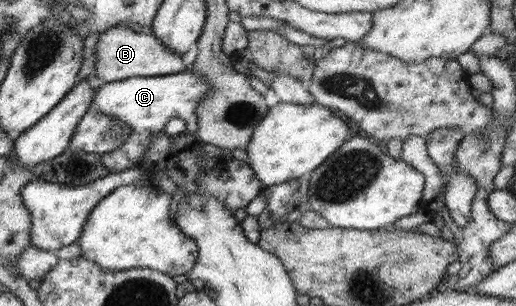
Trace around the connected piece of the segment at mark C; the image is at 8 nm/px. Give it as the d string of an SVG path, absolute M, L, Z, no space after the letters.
M193 71L156 77L131 77L97 87L90 107L97 109L99 113L119 119L131 129L130 135L126 136L125 142L119 149L100 155L102 163L112 172L137 167L139 158L143 157L151 146L151 136L163 133L166 123L174 117L186 121L185 133L195 133L197 105L202 98L205 98L210 88L207 79L194 74Z

